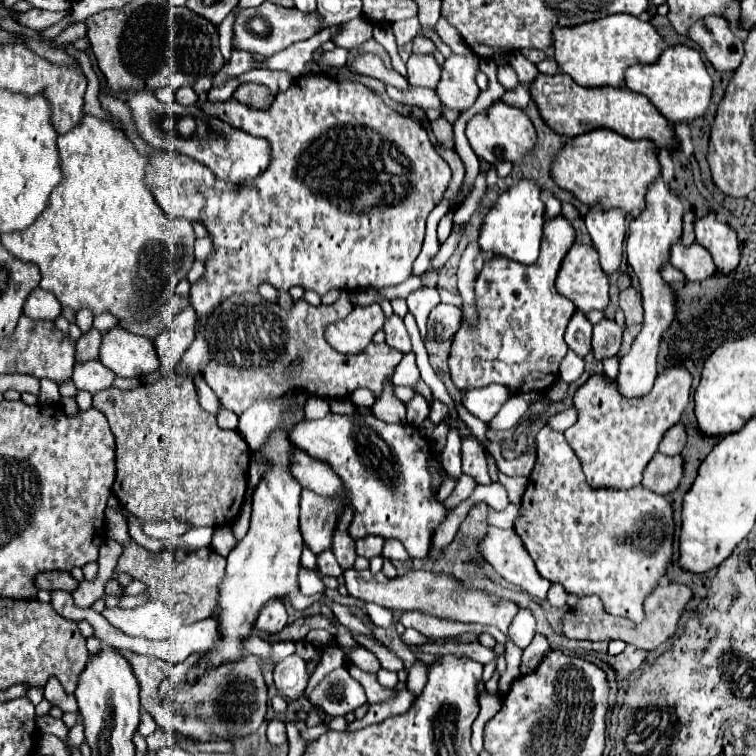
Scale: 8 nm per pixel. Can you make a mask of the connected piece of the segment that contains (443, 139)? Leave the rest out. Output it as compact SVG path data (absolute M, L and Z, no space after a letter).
M439 116L437 120L431 122L431 130L437 138L437 142L443 148L455 148L455 140L453 140L453 124L447 122L443 116Z

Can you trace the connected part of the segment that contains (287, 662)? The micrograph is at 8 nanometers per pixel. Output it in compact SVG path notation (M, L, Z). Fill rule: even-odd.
M291 654L275 664L273 670L275 688L285 694L287 698L299 698L303 696L303 690L307 686L307 672L305 672L305 660L297 654Z

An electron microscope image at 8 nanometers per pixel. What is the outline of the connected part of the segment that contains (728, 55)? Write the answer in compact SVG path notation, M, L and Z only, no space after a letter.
M707 16L707 20L695 24L687 36L701 46L717 70L731 72L741 64L743 42L729 32L727 22L721 16Z

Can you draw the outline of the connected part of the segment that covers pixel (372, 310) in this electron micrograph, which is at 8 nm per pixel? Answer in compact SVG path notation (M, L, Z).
M379 304L357 306L347 318L333 322L327 326L327 342L345 354L361 352L375 336L377 330L383 328L385 314Z

